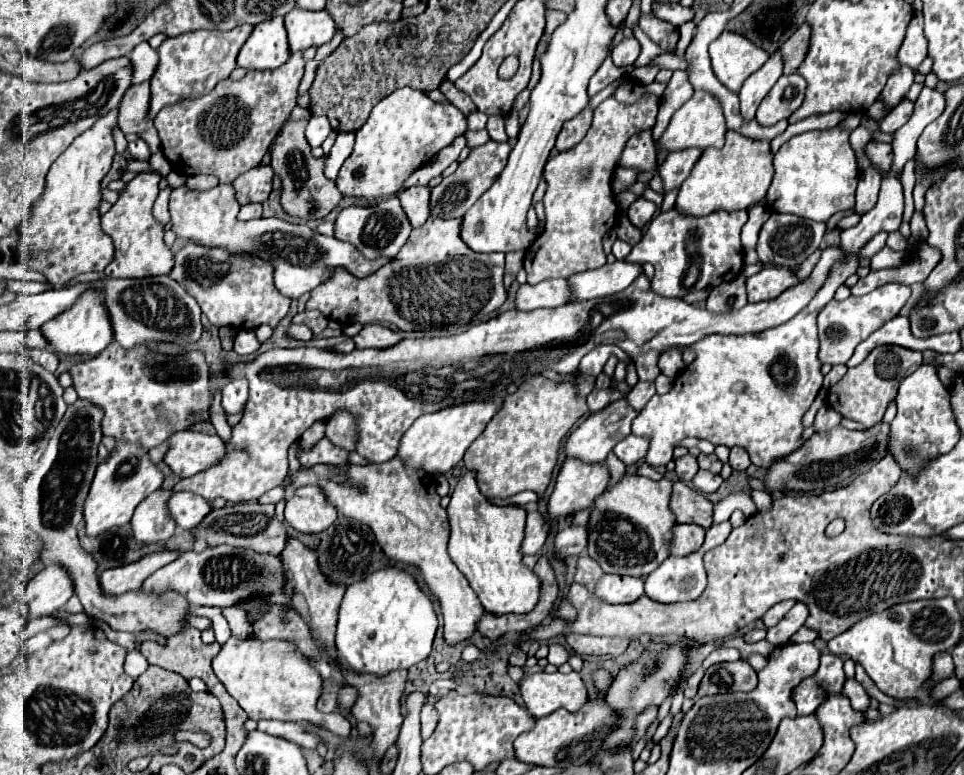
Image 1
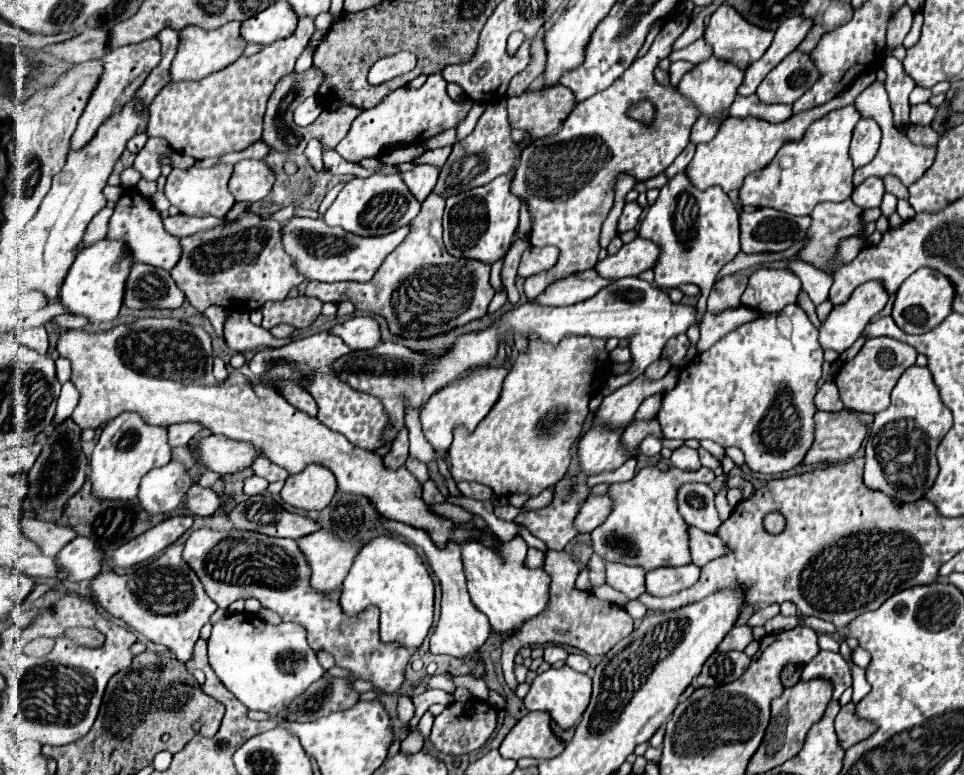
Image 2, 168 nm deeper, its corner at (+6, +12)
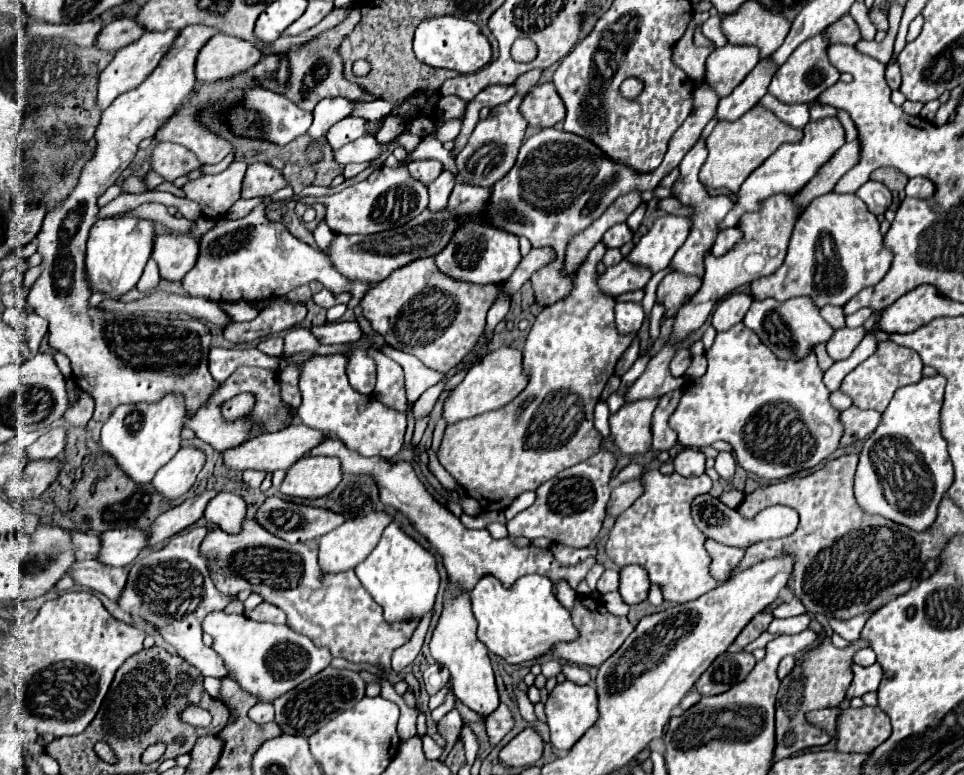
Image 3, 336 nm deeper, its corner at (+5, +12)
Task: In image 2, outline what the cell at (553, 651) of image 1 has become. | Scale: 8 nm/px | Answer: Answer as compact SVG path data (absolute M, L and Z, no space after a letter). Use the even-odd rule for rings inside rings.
M547 644L547 648L545 648L545 662L555 664L555 662L565 660L565 658L567 658L567 650L565 648L561 648L557 644Z

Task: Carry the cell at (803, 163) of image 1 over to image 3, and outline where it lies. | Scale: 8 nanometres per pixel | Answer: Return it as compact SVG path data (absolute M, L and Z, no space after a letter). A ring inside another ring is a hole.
M824 118L824 120L808 122L804 126L804 138L800 142L782 144L774 156L770 156L758 170L754 170L748 176L748 180L742 184L742 188L738 192L738 202L728 212L728 216L724 218L722 230L732 228L744 212L758 210L760 202L772 194L780 194L780 192L796 194L798 190L802 190L812 180L812 176L820 170L820 166L826 164L840 146L844 146L844 128L842 128L838 118Z

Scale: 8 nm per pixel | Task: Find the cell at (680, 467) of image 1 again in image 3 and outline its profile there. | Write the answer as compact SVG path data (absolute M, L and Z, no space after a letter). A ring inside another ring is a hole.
M686 448L674 458L674 468L680 476L686 476L686 478L700 476L706 468L706 456L700 450Z

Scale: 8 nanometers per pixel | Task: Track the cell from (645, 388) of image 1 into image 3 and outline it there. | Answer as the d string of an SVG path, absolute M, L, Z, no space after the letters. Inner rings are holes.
M680 348L678 352L676 352L676 356L672 358L672 362L670 362L670 372L672 372L672 376L684 376L684 372L688 370L688 366L690 366L690 362L692 362L692 354L688 352L688 348Z

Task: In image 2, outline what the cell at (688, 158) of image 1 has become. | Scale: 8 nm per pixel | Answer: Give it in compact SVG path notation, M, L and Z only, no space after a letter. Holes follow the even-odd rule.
M701 116L693 128L691 128L691 142L693 144L699 144L699 142L709 142L715 134L717 134L717 128L719 128L721 120L709 120L707 116Z

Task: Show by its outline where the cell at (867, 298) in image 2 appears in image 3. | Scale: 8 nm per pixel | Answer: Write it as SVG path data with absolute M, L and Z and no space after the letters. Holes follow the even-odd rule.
M860 308L856 314L846 316L846 326L848 328L860 328L872 314L872 308Z

